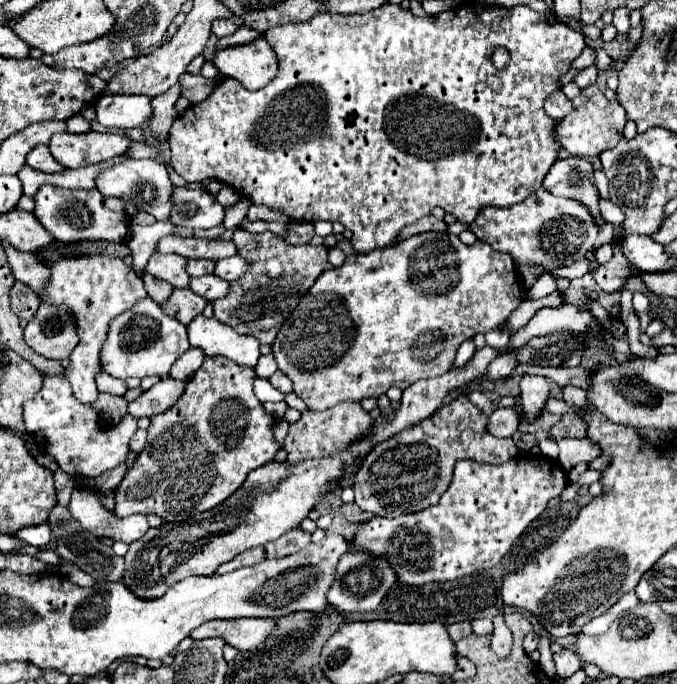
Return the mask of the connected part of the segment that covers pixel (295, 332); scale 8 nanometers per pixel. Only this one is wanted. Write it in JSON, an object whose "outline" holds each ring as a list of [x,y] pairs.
{"outline":[[[448,231],[446,233],[420,233],[406,241],[396,243],[392,247],[386,247],[386,249],[350,255],[350,257],[346,257],[344,265],[324,271],[316,279],[316,283],[308,289],[308,293],[300,299],[300,303],[292,311],[292,315],[280,327],[278,337],[272,343],[272,353],[278,361],[278,369],[288,375],[288,379],[294,385],[294,393],[306,403],[306,407],[312,411],[324,411],[324,409],[334,407],[340,401],[362,401],[366,397],[380,397],[390,387],[398,387],[404,391],[408,385],[416,383],[418,379],[432,379],[432,377],[444,375],[446,371],[452,369],[460,343],[466,339],[472,339],[474,333],[484,333],[488,329],[500,327],[508,319],[508,315],[522,303],[522,297],[524,297],[524,289],[522,289],[516,265],[508,253],[494,251],[486,241],[476,241],[474,245],[464,245],[458,239],[458,235],[452,235]]]}

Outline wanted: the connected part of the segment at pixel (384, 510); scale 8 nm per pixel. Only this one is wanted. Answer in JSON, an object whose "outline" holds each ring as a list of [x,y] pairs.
{"outline":[[[458,395],[426,421],[420,421],[412,429],[400,431],[366,455],[354,477],[354,503],[362,511],[382,517],[422,511],[438,503],[440,495],[448,489],[452,467],[458,459],[476,459],[496,465],[514,459],[518,455],[514,441],[490,435],[486,423],[488,417],[472,405],[466,395]]]}

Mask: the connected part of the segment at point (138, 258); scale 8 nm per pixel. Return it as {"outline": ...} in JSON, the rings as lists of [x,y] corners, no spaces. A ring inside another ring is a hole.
{"outline":[[[166,221],[166,223],[154,223],[150,227],[130,225],[126,243],[132,249],[132,269],[134,271],[144,269],[144,265],[150,259],[150,255],[154,253],[156,243],[160,241],[160,237],[172,233],[172,229],[174,229],[174,225],[170,221]]]}

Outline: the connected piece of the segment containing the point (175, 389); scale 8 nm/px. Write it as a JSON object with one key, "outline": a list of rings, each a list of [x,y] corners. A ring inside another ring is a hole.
{"outline":[[[162,377],[160,383],[156,383],[152,389],[144,391],[136,401],[128,403],[128,413],[136,419],[140,417],[154,417],[170,409],[176,399],[184,391],[184,381],[176,381],[172,377]]]}

